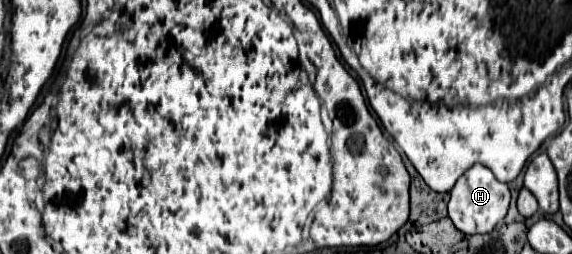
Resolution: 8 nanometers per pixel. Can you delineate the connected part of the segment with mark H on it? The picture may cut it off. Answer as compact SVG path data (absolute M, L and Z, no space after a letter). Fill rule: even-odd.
M473 165L469 171L465 171L455 187L451 189L451 201L449 201L449 219L453 225L463 231L465 235L475 233L491 233L495 225L507 215L509 207L509 187L495 179L495 175L483 167Z

